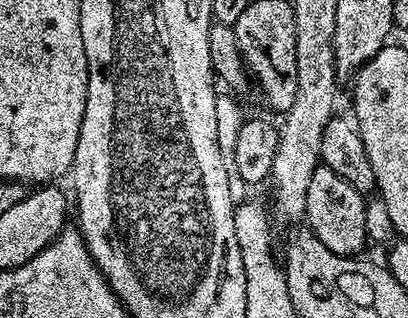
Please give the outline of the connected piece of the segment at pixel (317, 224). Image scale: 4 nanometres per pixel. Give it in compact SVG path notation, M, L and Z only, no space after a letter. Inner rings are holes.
M326 165L316 167L314 176L310 176L310 188L306 188L307 229L312 231L330 252L345 256L356 256L361 252L364 244L369 241L366 232L366 198L358 193L338 172L334 172Z

